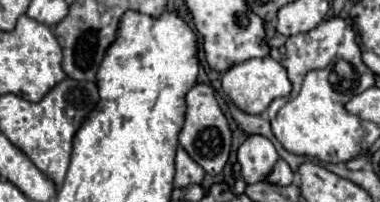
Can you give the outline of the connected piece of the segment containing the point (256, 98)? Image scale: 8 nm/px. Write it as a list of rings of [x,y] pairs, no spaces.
[[[271,57],[263,59],[249,59],[243,63],[233,65],[225,75],[223,75],[223,91],[227,97],[245,113],[251,115],[261,115],[269,103],[277,97],[289,97],[291,93],[291,81],[287,77],[287,71],[283,69],[281,63],[277,63]]]

